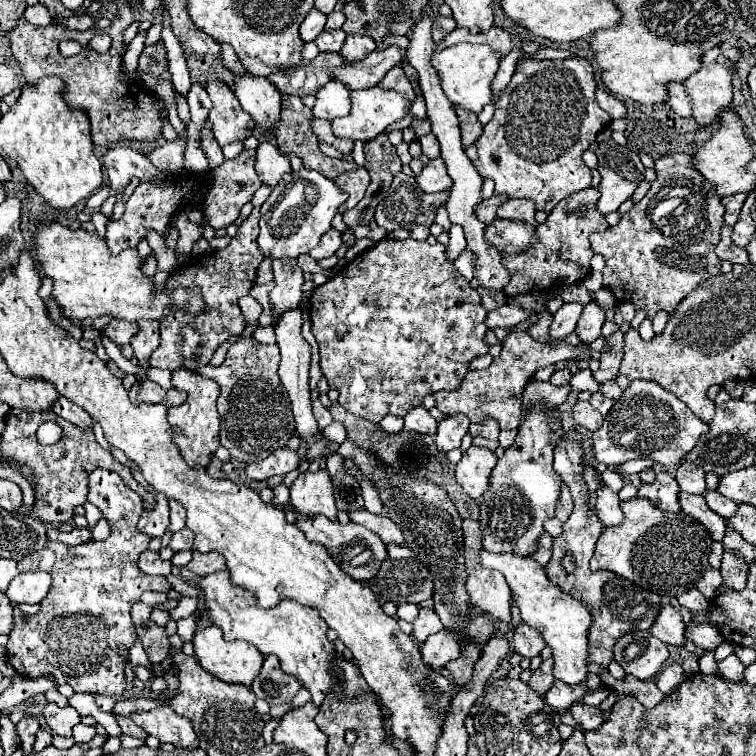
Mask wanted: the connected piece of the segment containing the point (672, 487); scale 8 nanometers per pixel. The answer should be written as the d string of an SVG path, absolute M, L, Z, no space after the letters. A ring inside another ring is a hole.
M658 472L656 480L652 484L642 484L638 488L640 498L648 498L656 508L666 512L680 512L680 506L676 504L676 494L680 492L678 482L674 474L670 472Z

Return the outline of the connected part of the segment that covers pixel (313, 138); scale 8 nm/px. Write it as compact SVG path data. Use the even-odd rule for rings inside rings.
M282 94L282 110L280 110L280 120L278 124L272 128L272 134L276 136L276 144L284 154L294 154L298 158L302 158L304 168L316 170L328 178L336 178L342 172L348 172L352 168L356 168L354 160L344 160L344 158L330 158L326 156L320 148L318 148L318 136L312 132L312 110L308 106L304 106L300 96L290 96L290 94Z

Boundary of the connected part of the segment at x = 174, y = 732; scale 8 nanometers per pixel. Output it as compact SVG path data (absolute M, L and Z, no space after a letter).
M168 700L160 708L154 708L150 712L134 712L130 718L134 720L134 724L144 728L150 736L156 736L160 742L170 742L178 748L190 750L198 748L198 738L192 722L178 716Z

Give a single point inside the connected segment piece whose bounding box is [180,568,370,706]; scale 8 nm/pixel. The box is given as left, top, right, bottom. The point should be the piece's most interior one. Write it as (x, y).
(296, 634)

